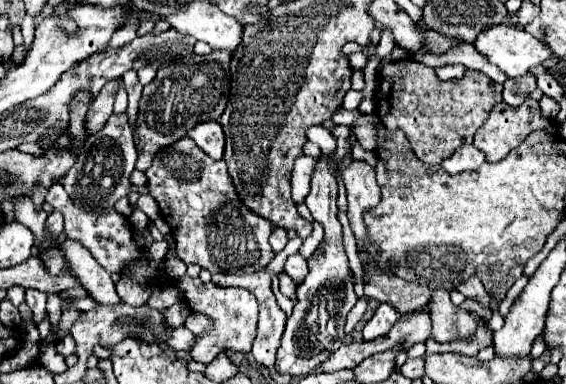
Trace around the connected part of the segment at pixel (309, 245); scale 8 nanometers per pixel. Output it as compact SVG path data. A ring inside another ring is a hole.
M314 225L312 235L310 235L308 239L304 239L304 245L302 245L302 249L300 249L300 255L302 255L302 257L310 257L310 255L316 251L316 247L320 245L320 241L322 241L322 227Z

